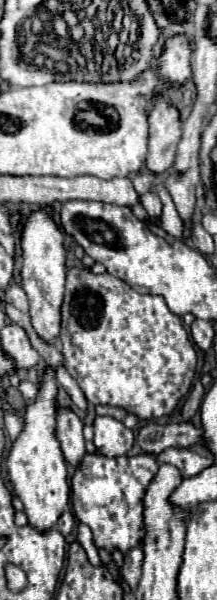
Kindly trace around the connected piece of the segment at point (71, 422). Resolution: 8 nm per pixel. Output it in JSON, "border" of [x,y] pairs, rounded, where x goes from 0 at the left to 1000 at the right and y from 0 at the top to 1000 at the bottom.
{"border":[[[272,680],[263,693],[263,730],[281,737],[281,750],[300,770],[327,780],[373,777],[373,763],[392,760],[392,733],[382,733],[382,703],[309,680]]]}

